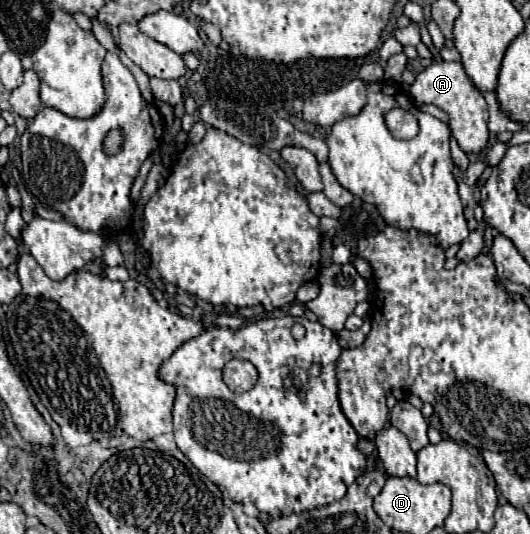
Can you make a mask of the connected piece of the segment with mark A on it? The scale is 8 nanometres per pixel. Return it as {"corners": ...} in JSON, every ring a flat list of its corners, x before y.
{"corners":[[434,61,430,67,426,67,422,73,416,75,416,81,408,91,410,91,410,99,414,101,416,107,428,103,428,105,436,105,448,113,452,135,456,137,456,141,464,153,480,153,482,149,486,149,488,139,490,139,488,105,486,105,482,93,468,79,462,63]]}

